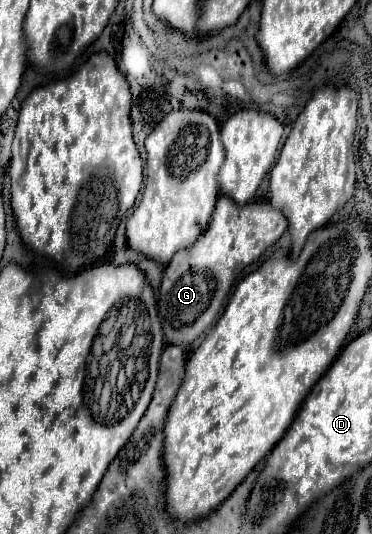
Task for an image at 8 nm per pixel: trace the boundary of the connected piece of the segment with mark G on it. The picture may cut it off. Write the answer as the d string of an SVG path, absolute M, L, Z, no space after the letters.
M219 196L209 228L191 248L179 250L165 266L159 290L159 318L165 326L167 344L191 344L207 332L217 320L219 310L241 270L273 246L285 230L285 214L269 202L249 202L247 206L237 206L229 196Z

